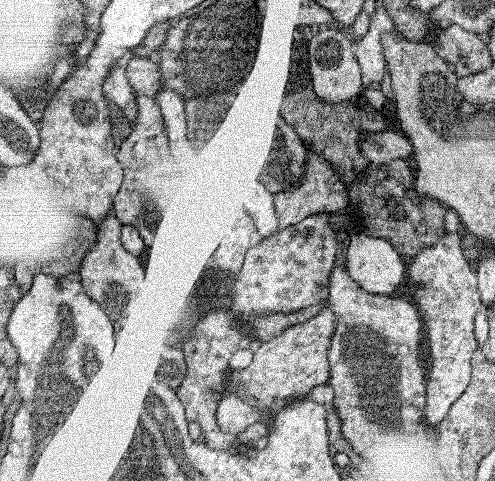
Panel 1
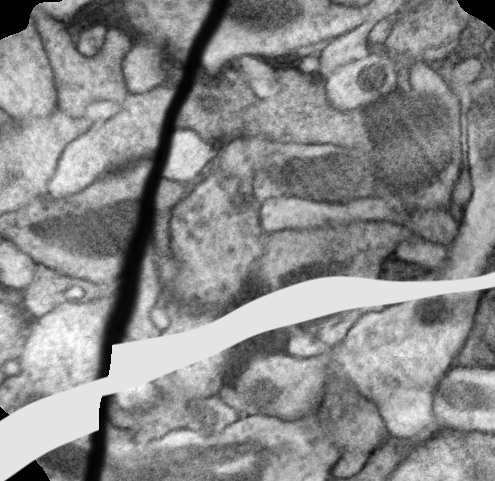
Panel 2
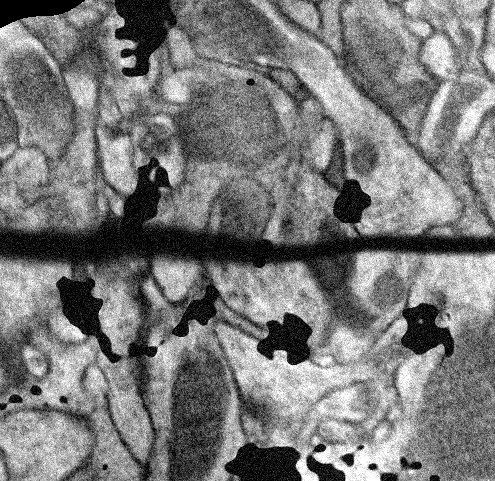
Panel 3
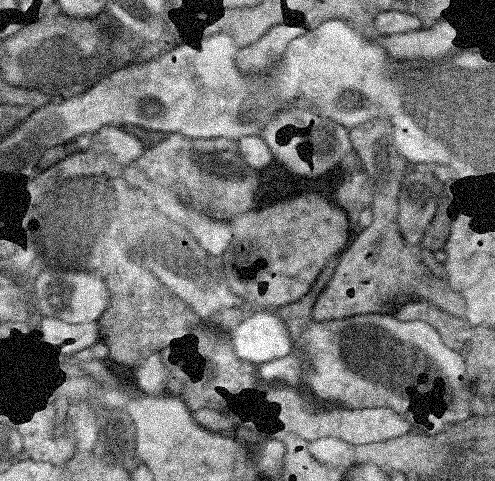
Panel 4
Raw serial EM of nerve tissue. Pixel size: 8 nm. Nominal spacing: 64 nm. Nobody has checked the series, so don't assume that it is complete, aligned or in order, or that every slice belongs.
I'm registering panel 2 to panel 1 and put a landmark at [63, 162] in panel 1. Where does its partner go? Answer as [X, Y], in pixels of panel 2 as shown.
[407, 363]

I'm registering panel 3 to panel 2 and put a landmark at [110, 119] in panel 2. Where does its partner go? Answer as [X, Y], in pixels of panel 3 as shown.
[103, 369]

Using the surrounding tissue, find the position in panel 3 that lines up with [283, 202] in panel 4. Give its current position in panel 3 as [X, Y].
[315, 277]

